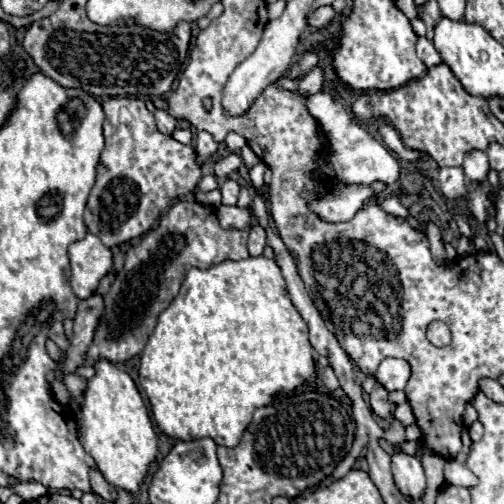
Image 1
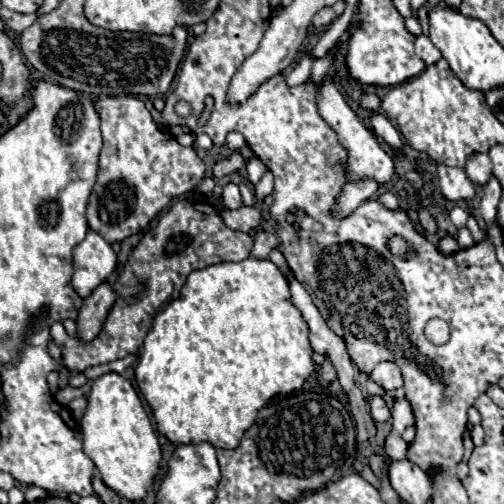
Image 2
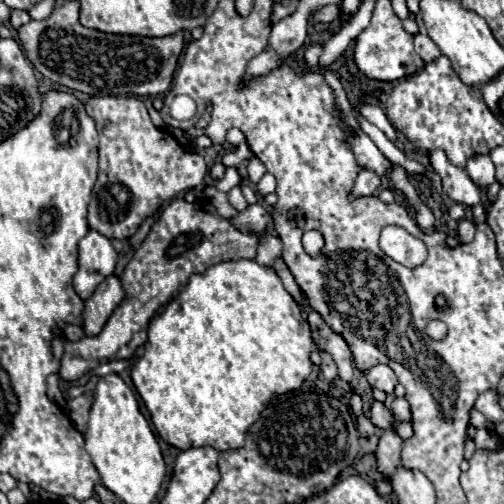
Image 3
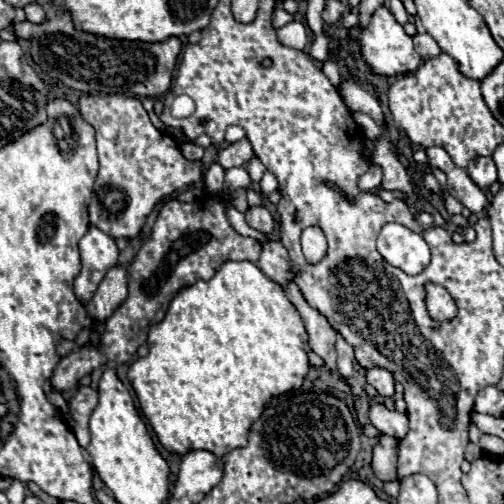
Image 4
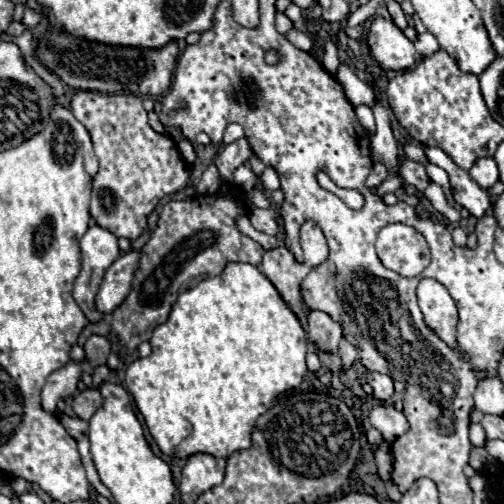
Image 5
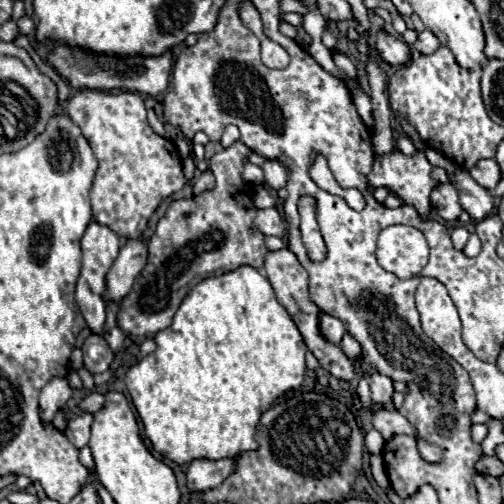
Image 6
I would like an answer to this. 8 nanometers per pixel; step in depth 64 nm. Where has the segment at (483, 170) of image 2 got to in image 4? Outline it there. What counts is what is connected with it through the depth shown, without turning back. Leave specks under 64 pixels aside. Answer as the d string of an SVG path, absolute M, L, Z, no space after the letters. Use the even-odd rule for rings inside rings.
M476 158L476 160L472 160L472 164L468 166L468 174L482 190L488 190L498 180L496 164L494 164L492 158Z

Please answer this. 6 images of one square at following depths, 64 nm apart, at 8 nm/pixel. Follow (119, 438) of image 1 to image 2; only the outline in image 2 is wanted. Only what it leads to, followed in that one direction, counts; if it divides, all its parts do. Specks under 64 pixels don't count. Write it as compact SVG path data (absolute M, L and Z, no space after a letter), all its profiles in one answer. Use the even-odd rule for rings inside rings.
M116 372L94 380L88 410L82 418L82 442L86 456L96 464L102 482L130 502L144 500L160 472L160 444L134 386Z

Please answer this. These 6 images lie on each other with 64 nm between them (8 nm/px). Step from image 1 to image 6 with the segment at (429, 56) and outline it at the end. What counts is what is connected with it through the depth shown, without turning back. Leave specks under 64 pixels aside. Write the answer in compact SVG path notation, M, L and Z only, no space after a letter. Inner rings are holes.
M426 28L418 34L418 40L414 44L414 48L420 52L420 54L432 54L436 48L440 46L440 40Z

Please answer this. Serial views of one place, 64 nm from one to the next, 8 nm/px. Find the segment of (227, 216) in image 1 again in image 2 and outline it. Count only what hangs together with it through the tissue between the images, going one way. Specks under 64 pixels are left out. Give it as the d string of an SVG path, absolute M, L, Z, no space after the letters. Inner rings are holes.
M242 206L238 210L224 210L222 218L228 224L228 228L232 228L232 230L252 232L260 226L262 212L258 206Z

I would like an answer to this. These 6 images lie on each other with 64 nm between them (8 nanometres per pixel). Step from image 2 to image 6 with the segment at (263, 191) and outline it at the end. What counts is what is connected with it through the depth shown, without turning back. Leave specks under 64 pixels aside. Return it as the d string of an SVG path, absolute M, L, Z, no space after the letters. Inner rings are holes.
M266 160L264 162L264 174L266 174L266 182L274 188L274 190L280 190L286 186L288 182L288 170L282 162L278 160Z

